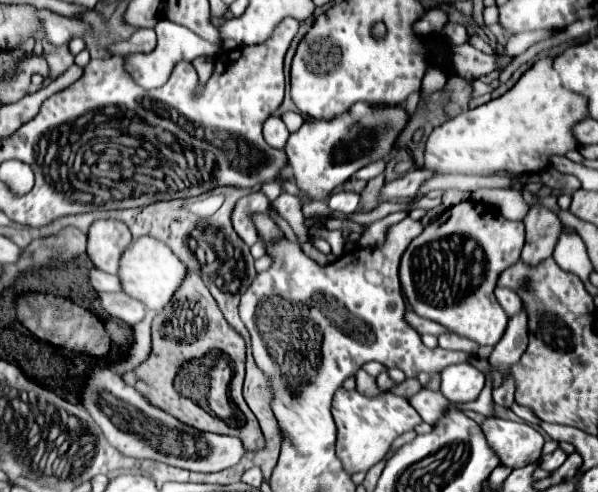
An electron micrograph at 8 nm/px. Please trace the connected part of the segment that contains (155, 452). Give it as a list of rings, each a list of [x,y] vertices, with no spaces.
[[[107,368],[91,370],[81,402],[83,408],[99,424],[105,438],[119,452],[131,458],[149,458],[193,472],[221,472],[239,464],[239,460],[245,456],[245,446],[239,438],[201,432],[193,426],[185,426],[169,412],[159,410],[157,406],[147,402],[147,398],[143,398],[133,386],[125,384],[119,374]]]

